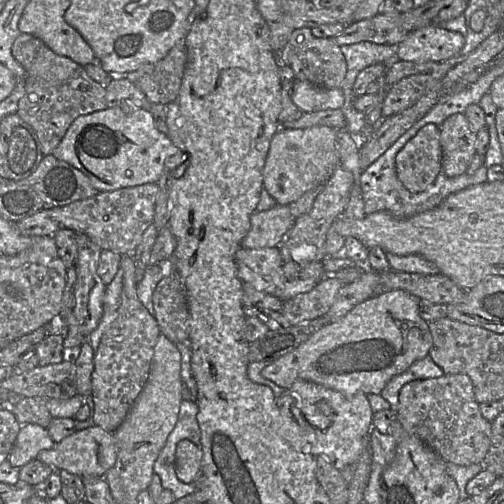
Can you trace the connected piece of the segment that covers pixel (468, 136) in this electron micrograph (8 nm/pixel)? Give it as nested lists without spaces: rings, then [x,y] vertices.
[[[464,115],[449,116],[440,126],[442,148],[442,172],[448,177],[457,177],[466,172],[476,154],[476,135]]]

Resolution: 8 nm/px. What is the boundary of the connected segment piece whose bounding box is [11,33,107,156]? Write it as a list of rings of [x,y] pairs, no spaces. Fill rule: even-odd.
[[[20,33],[11,53],[25,70],[24,95],[16,113],[35,131],[44,156],[52,154],[76,118],[107,108],[105,86],[91,79],[82,66],[55,54],[33,35]]]

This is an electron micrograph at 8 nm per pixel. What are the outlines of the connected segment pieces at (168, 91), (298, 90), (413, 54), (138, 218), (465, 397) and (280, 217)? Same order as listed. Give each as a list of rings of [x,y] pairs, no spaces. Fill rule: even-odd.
[[[182,37],[163,59],[122,76],[133,82],[150,103],[167,105],[178,98],[186,62],[186,40]]]
[[[296,79],[293,81],[291,99],[304,113],[342,109],[344,104],[344,95],[341,87],[327,89],[308,81]]]
[[[426,26],[412,31],[398,44],[396,56],[415,63],[442,62],[460,54],[465,38],[440,26]]]
[[[148,183],[115,191],[101,192],[90,198],[79,200],[67,206],[47,210],[50,218],[76,233],[86,235],[101,250],[118,254],[132,254],[140,245],[146,229],[154,222],[158,183]]]
[[[444,374],[405,384],[399,393],[395,418],[409,434],[419,438],[444,461],[468,466],[483,463],[491,445],[492,422],[482,416],[479,405],[469,376]]]
[[[277,204],[270,210],[256,211],[251,216],[251,229],[242,240],[241,247],[280,247],[295,222],[296,218],[291,214],[288,205]]]

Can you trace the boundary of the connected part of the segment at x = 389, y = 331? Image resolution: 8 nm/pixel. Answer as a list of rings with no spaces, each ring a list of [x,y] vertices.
[[[391,290],[373,296],[355,306],[339,320],[327,323],[298,348],[266,366],[261,374],[285,390],[291,388],[296,381],[304,380],[346,395],[380,394],[391,378],[429,355],[433,338],[428,322],[420,316],[421,306],[417,297],[404,290]]]

